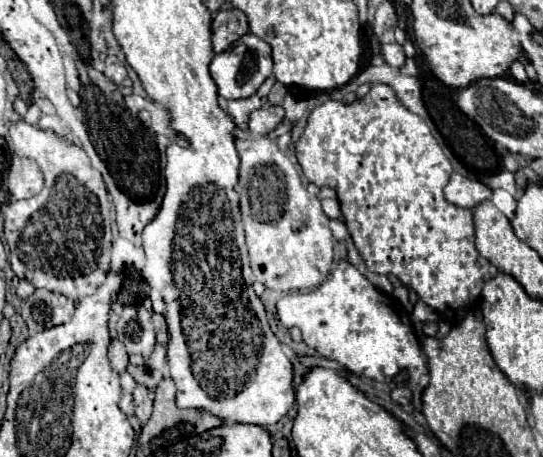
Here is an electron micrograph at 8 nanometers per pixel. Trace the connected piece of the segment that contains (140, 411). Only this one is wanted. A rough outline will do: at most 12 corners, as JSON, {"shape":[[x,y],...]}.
{"shape":[[137,385],[135,417],[147,423],[153,399],[147,387]]}

